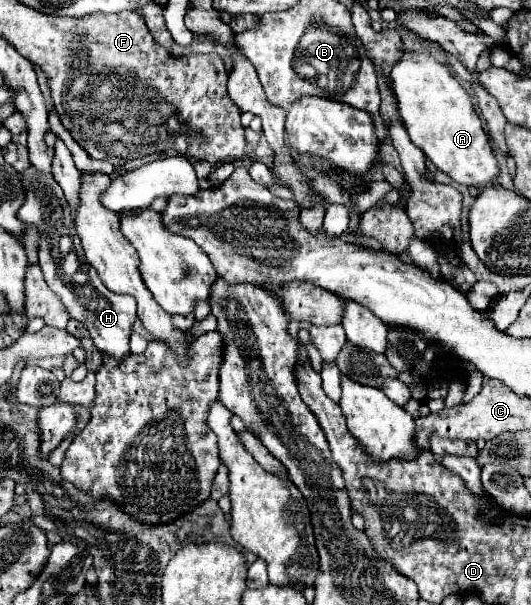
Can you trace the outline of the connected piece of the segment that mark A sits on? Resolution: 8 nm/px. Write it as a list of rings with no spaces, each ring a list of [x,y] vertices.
[[[406,52],[392,68],[392,84],[398,100],[398,112],[410,140],[438,170],[464,186],[500,186],[500,166],[492,144],[488,142],[488,132],[472,106],[470,94],[442,62],[430,54]]]

